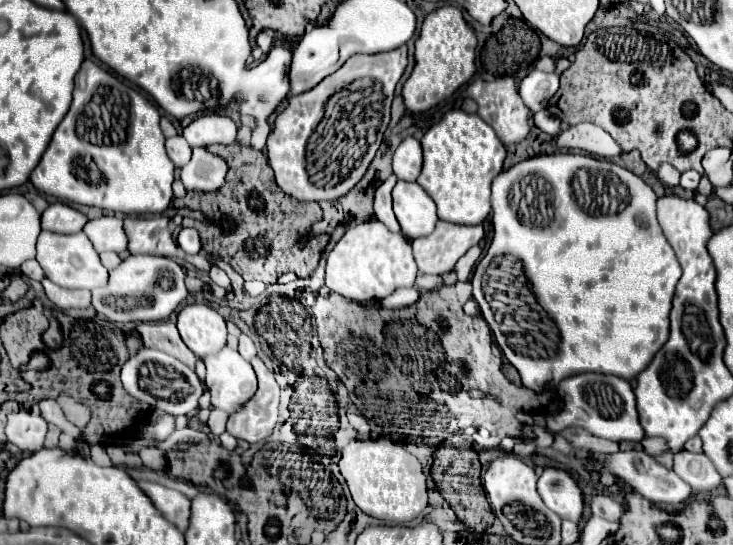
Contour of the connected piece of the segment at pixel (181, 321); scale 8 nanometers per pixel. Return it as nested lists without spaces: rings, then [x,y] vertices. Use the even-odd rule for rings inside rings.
[[[203,303],[185,305],[177,315],[177,329],[185,345],[201,359],[225,347],[225,321],[215,309]]]

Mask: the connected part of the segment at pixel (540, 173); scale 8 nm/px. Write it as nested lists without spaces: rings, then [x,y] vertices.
[[[537,155],[501,171],[491,185],[493,239],[487,255],[475,267],[471,279],[473,299],[479,303],[481,315],[493,331],[493,313],[487,301],[483,301],[481,291],[483,269],[487,269],[491,257],[497,255],[511,253],[515,257],[523,257],[527,279],[531,281],[531,289],[535,289],[535,297],[539,297],[539,305],[543,305],[543,309],[551,313],[551,321],[559,325],[559,349],[511,349],[511,345],[507,345],[507,337],[503,337],[503,345],[499,345],[499,349],[517,369],[523,387],[535,393],[557,389],[563,379],[579,373],[609,373],[631,381],[651,363],[657,349],[663,347],[669,337],[671,299],[675,285],[681,279],[681,267],[657,223],[657,195],[641,177],[629,171],[629,183],[625,183],[629,199],[625,209],[615,215],[587,215],[573,197],[571,181],[577,169],[601,167],[605,167],[605,161],[587,155]]]

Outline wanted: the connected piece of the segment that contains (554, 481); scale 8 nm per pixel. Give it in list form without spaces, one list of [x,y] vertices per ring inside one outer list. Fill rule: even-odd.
[[[555,467],[543,469],[537,489],[543,503],[561,519],[569,519],[575,523],[581,519],[583,495],[575,479],[567,471]]]

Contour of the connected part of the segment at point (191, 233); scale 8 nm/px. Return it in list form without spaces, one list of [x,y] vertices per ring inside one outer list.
[[[183,227],[183,229],[179,231],[177,241],[179,241],[179,247],[181,247],[185,253],[189,253],[189,255],[197,255],[197,253],[201,251],[201,241],[199,241],[197,229],[187,229],[187,227]]]

